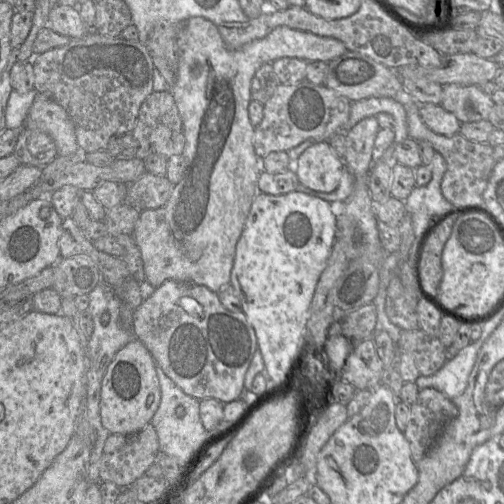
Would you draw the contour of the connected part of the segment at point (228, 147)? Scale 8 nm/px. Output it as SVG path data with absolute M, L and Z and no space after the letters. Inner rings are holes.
M191 17L182 23L177 45L178 76L170 91L183 123L185 147L182 155L186 160L186 168L164 206L141 211L133 236L141 252L146 280L154 288L168 280L175 280L202 285L218 293L221 288L230 285L236 245L252 202L259 192L258 178L262 168L254 150L255 127L250 122L248 112L252 100L251 82L256 71L263 64L283 57L329 62L345 54L347 48L336 38L278 26L264 38L254 40L239 49L228 50L216 25L203 17Z

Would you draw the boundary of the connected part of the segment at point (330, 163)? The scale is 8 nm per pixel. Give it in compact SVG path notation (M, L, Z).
M328 141L308 147L294 163L300 184L318 192L331 193L339 185L346 166Z

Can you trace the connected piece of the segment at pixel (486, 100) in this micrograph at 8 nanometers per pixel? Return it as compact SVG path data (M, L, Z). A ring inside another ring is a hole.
M446 84L442 86L440 104L445 110L454 114L460 123L488 120L495 102L478 85Z

